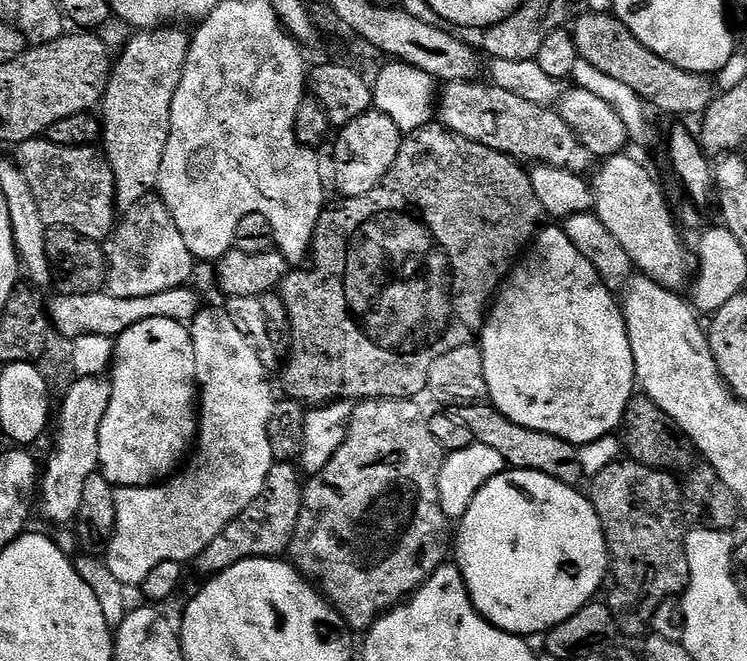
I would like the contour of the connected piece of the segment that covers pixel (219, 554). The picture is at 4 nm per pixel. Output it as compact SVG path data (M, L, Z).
M273 463L270 474L266 474L266 486L206 550L196 557L194 567L204 575L204 578L217 576L230 566L243 560L263 560L265 558L280 558L291 549L292 539L298 526L300 508L304 504L304 489L302 487L302 472L295 463Z

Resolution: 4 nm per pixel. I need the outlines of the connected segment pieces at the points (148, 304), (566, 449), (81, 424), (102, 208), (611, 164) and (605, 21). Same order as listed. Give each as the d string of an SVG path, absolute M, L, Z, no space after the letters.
M192 286L162 290L162 294L150 294L146 298L114 298L106 290L90 294L74 294L73 296L53 295L52 305L46 311L51 324L60 336L68 336L74 341L79 336L98 334L99 336L121 336L130 326L138 326L138 322L146 322L146 318L170 318L181 322L191 322L202 307L202 301Z
M488 402L457 407L454 415L470 429L470 434L474 434L477 444L494 446L494 450L498 450L498 454L502 454L505 465L509 469L525 468L531 472L541 472L558 482L573 486L579 485L579 480L585 479L580 461L580 448L577 445L545 432L518 426L514 422L510 422L510 418L506 418Z
M82 376L73 379L69 386L64 401L59 401L58 415L54 420L54 432L56 428L56 449L48 460L48 469L43 469L42 479L38 484L38 492L44 496L44 516L53 520L56 524L71 525L78 514L78 506L82 506L82 486L86 486L86 478L97 475L100 467L100 455L98 454L98 434L102 426L102 418L106 418L106 410L110 406L110 394L112 393L111 379L104 376Z
M37 138L15 145L14 152L14 163L22 170L30 186L30 194L34 194L34 202L38 202L38 214L48 228L69 228L97 242L107 241L113 235L118 223L116 183L114 170L110 170L110 162L103 151L95 147L58 146L47 138Z
M628 154L619 156L609 156L603 161L600 169L597 167L596 180L591 181L592 194L594 197L594 214L622 242L626 249L626 254L630 254L633 265L643 275L650 277L656 284L661 284L663 288L673 290L683 289L683 284L687 285L694 276L694 264L688 261L688 248L684 245L684 240L680 237L680 232L676 229L678 225L677 217L672 217L672 212L668 209L668 200L664 197L664 192L652 181L652 176L636 160L631 160Z
M586 14L576 22L573 21L571 33L581 60L625 84L653 109L656 107L668 114L694 118L703 115L716 97L716 89L711 82L713 79L709 75L684 71L666 62L660 55L642 45L614 14Z

